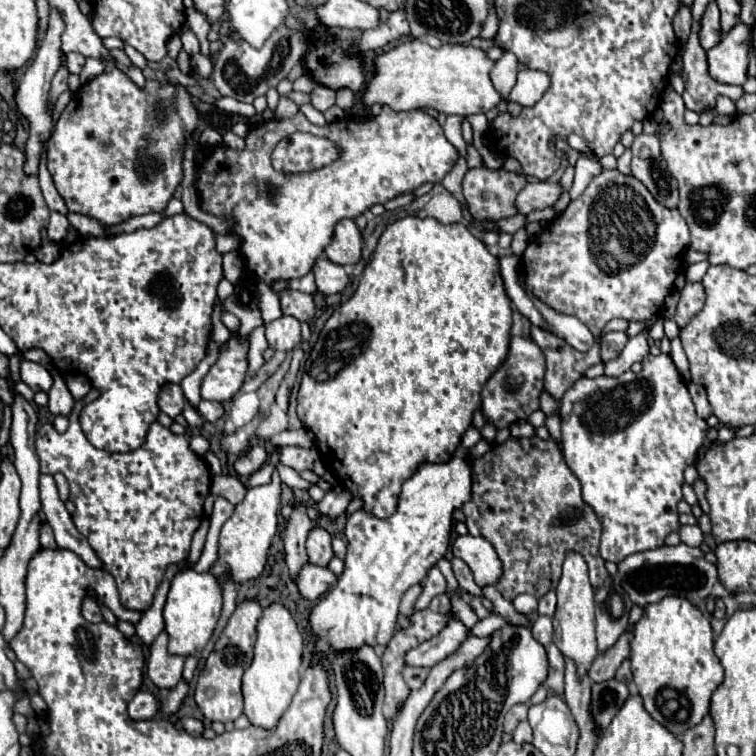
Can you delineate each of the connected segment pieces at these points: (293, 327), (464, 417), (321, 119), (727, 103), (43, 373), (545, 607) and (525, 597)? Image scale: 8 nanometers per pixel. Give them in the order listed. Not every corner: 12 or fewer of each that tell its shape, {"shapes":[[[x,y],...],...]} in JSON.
{"shapes":[[[293,316],[267,324],[273,350],[289,352],[301,342],[301,324]],[[385,228],[297,416],[389,518],[503,364],[499,258]],[[311,104],[299,108],[305,117],[313,124],[324,126],[324,114]],[[727,96],[717,98],[717,114],[735,114],[735,102]],[[21,362],[21,380],[33,392],[47,392],[51,374],[37,362]],[[549,590],[539,598],[539,616],[555,612],[555,592]],[[519,594],[513,606],[521,614],[537,608],[537,598],[531,594]]]}

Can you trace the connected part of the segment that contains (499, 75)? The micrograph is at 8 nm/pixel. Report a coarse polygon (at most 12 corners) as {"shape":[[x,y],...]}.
{"shape":[[505,52],[491,70],[491,80],[503,96],[517,80],[513,52]]}

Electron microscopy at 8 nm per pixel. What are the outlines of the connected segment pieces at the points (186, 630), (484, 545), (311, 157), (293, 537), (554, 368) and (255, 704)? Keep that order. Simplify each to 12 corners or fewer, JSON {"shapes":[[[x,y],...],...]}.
{"shapes":[[[211,572],[175,574],[163,608],[169,652],[201,654],[223,608]],[[459,536],[453,556],[467,562],[479,586],[495,584],[501,560],[481,536]],[[295,132],[273,150],[281,174],[319,170],[339,158],[337,144]],[[297,502],[285,528],[285,560],[293,580],[307,560],[313,528],[307,504]],[[533,326],[547,358],[545,390],[557,402],[589,366],[601,362],[599,340],[589,352]],[[263,610],[243,674],[245,716],[273,730],[299,686],[303,636]]]}

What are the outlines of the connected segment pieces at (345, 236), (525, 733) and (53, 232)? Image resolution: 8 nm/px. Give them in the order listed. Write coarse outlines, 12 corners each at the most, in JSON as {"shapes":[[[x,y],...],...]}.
{"shapes":[[[353,220],[337,222],[325,256],[335,264],[357,264],[363,238]],[[521,722],[513,740],[523,744],[533,740],[529,722]],[[51,214],[47,238],[63,242],[69,232],[67,216]]]}

